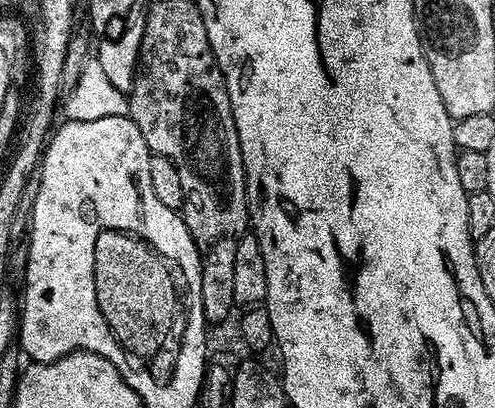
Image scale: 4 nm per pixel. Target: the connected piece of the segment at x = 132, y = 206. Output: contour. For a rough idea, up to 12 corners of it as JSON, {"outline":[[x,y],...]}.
{"outline":[[127,115],[53,130],[40,162],[16,337],[39,365],[83,349],[122,370],[90,285],[103,229],[181,212],[150,189]]}

